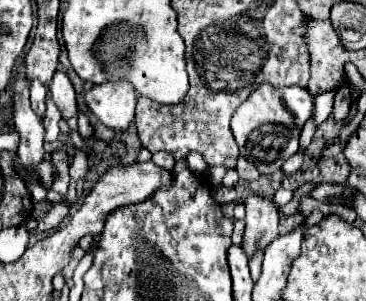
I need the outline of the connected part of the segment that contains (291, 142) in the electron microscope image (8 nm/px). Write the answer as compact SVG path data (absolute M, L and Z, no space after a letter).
M261 84L251 96L237 108L231 118L231 130L239 144L241 156L257 166L261 174L273 174L281 170L283 162L299 150L301 126L311 118L313 96L309 90L299 86L289 86L285 90L273 88L271 84Z

